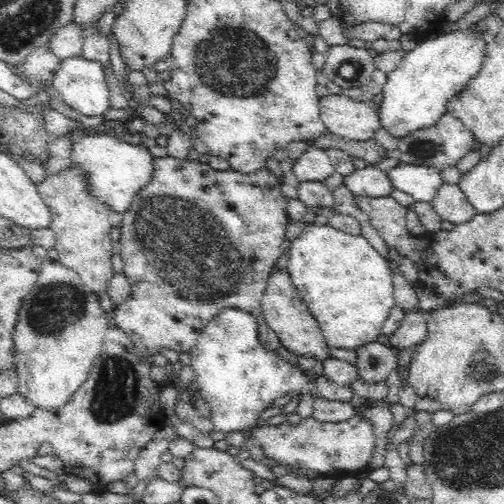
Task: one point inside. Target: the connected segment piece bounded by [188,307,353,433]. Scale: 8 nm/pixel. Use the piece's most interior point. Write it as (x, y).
(239, 377)

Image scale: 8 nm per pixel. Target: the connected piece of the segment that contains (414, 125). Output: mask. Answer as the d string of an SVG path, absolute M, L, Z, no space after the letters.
M466 31L449 34L440 32L433 38L420 37L416 47L404 57L400 66L387 74L388 82L384 89L380 90L384 95L384 100L377 106L377 115L382 132L394 140L400 140L414 131L434 126L442 114L446 113L446 103L459 91L462 91L478 72L480 58L482 58L482 46L484 46L482 41L474 39L474 35Z

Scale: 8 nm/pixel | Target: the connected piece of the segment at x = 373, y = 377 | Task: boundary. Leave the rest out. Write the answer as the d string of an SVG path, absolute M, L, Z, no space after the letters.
M378 341L356 346L353 351L358 379L366 384L384 383L397 364L397 351Z

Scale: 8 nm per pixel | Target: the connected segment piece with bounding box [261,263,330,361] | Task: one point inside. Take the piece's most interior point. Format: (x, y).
(285, 312)

